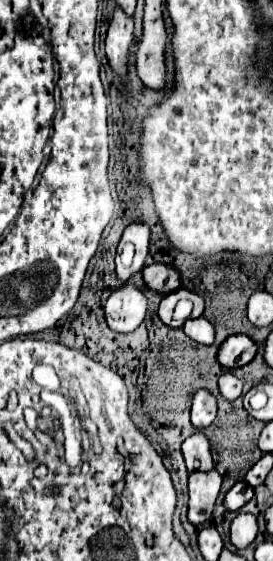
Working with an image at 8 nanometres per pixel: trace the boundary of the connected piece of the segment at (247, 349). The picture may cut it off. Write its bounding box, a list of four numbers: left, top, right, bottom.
[217,334,257,370]

